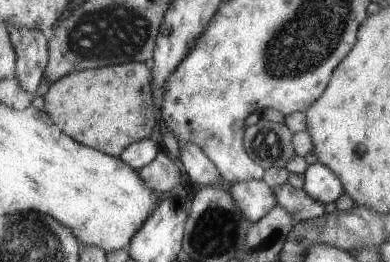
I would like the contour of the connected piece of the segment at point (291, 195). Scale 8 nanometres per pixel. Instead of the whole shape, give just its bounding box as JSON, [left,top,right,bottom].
[270,182,324,222]

